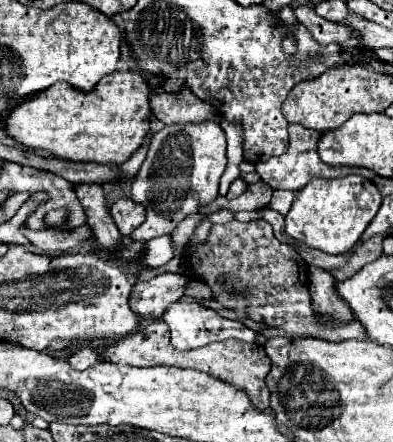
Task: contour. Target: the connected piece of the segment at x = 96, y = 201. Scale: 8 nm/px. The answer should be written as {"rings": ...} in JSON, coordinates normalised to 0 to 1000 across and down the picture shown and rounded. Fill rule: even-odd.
{"rings":[[[186,414],[186,419],[221,482],[221,509],[232,514],[242,536],[252,536],[252,545],[262,545],[272,563],[282,563],[282,554],[303,554],[308,527],[298,523],[298,509],[277,486],[277,468],[267,459],[267,437],[257,419],[252,414]]]}

